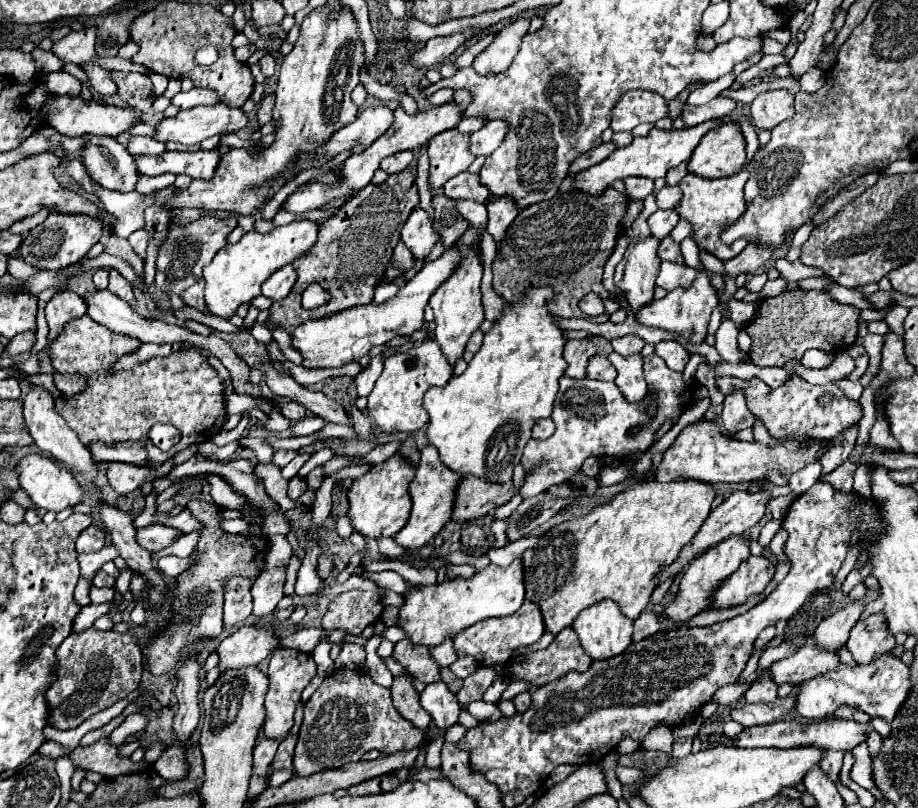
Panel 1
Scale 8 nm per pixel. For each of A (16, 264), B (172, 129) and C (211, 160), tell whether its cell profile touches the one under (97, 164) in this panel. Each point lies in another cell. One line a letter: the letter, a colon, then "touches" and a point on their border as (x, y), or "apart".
A: apart
B: apart
C: touches (136, 166)

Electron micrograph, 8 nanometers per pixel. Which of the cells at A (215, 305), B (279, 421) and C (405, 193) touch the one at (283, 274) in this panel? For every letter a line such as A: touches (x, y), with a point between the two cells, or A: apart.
A: touches (271, 274)
B: apart
C: touches (292, 286)

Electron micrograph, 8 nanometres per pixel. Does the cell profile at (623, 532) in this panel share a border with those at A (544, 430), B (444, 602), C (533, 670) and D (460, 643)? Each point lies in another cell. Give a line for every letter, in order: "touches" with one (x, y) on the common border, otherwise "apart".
A: apart
B: touches (522, 577)
C: touches (563, 628)
D: touches (539, 610)

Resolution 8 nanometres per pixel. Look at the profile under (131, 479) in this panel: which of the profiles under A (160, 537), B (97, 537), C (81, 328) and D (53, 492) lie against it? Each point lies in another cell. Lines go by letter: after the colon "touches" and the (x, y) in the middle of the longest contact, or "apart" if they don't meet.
A: apart
B: apart
C: touches (158, 465)
D: apart

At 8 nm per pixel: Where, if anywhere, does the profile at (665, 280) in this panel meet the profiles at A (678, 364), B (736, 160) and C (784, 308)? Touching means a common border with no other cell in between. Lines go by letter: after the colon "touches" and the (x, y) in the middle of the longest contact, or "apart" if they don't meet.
A: apart
B: apart
C: apart

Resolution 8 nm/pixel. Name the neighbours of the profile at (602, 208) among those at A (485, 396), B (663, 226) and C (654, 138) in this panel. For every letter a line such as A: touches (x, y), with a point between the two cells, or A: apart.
A: touches (545, 303)
B: apart
C: touches (589, 193)

